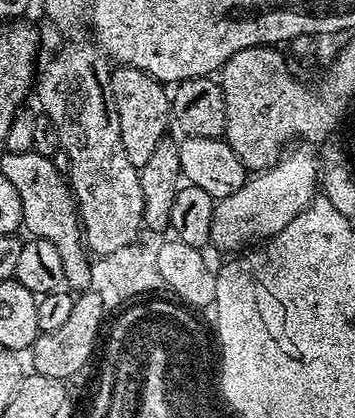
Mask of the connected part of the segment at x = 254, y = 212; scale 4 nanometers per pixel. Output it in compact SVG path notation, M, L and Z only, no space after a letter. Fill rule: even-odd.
M298 147L284 151L275 165L250 177L243 188L231 196L216 201L210 243L222 253L233 254L272 238L313 200L317 192L319 170L317 174L315 158L307 151L310 149Z

